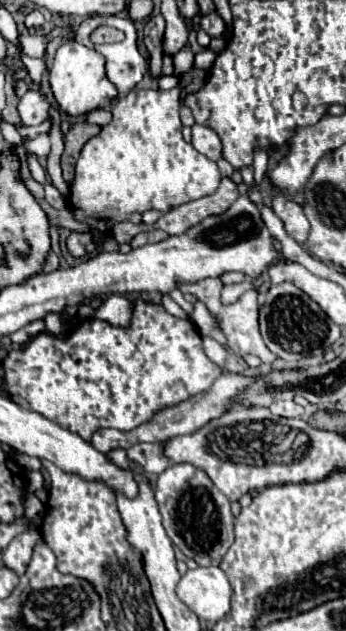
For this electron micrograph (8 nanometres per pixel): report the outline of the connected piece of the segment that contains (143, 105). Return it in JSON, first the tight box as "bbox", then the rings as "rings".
{"bbox":[70,67,220,235],"rings":[[[193,67],[180,75],[178,87],[170,91],[152,91],[152,89],[134,89],[126,97],[118,99],[112,109],[112,123],[102,127],[102,131],[84,145],[80,159],[76,163],[76,179],[70,185],[70,203],[74,215],[82,213],[80,219],[90,225],[90,229],[106,235],[116,221],[126,221],[134,211],[144,213],[148,209],[158,209],[162,213],[212,195],[220,185],[220,171],[214,161],[198,153],[190,143],[182,139],[182,123],[178,117],[180,109],[180,91],[189,84],[203,84],[207,71]]]}

